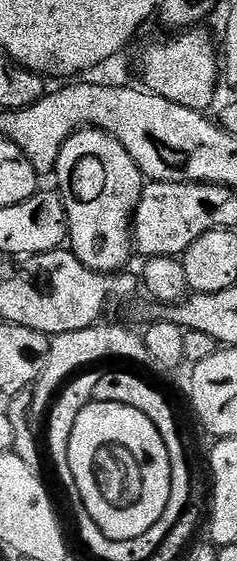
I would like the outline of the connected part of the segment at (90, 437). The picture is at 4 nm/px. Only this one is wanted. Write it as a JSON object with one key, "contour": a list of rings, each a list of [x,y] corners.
{"contour":[[[100,400],[85,406],[73,422],[73,434],[69,434],[69,466],[73,466],[73,478],[77,478],[89,518],[110,540],[139,541],[169,506],[169,450],[157,426],[133,406]]]}

